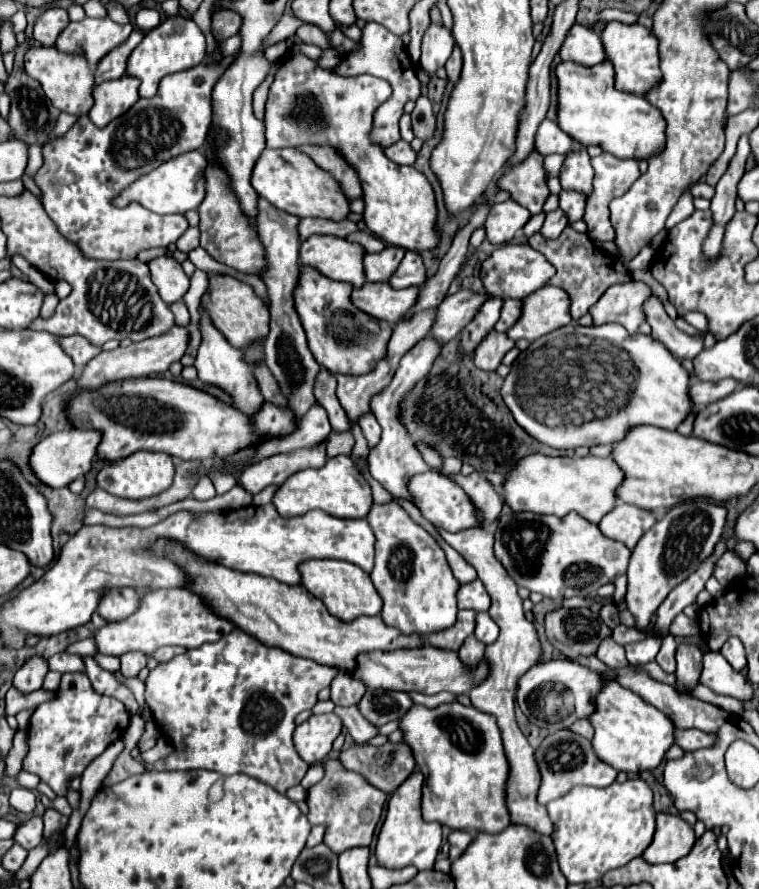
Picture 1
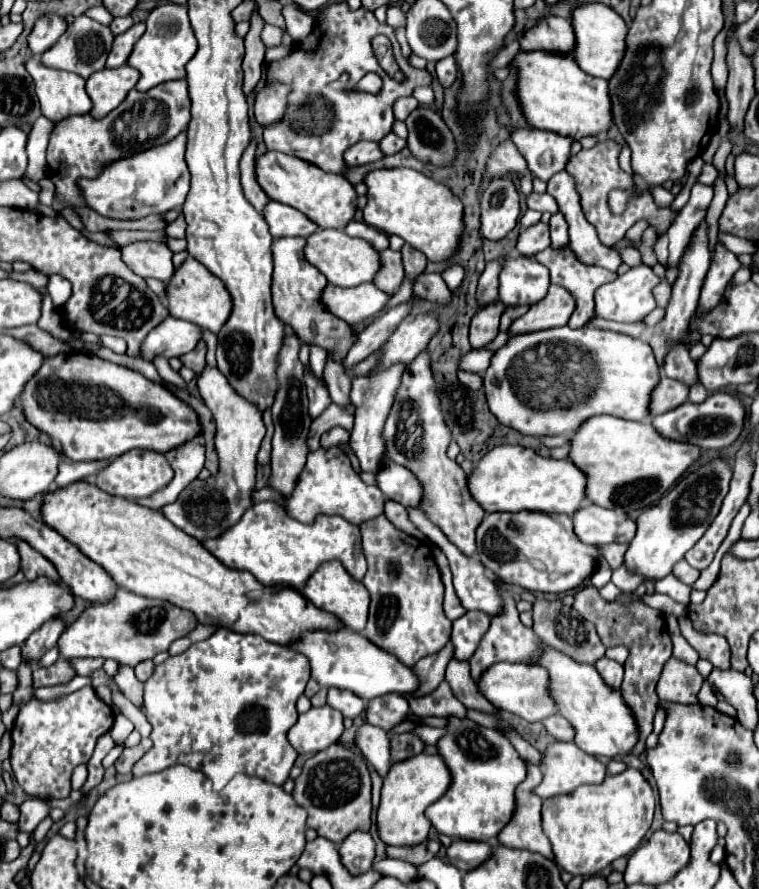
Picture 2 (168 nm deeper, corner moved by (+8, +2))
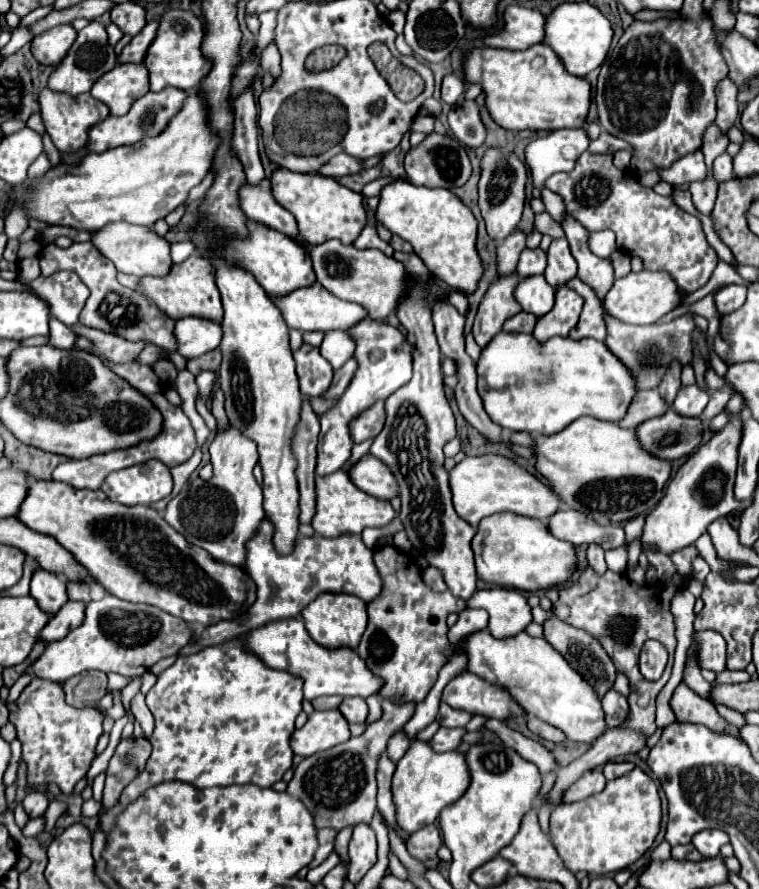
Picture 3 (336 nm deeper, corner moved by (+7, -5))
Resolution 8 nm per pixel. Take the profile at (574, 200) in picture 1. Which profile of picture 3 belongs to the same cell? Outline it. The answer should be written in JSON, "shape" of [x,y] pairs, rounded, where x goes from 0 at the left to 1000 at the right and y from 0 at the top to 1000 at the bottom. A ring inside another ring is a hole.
{"shape":[[[746,268],[727,272],[722,281],[722,301],[717,306],[717,313],[727,324],[746,322],[754,313],[759,313],[759,292],[751,286]]]}

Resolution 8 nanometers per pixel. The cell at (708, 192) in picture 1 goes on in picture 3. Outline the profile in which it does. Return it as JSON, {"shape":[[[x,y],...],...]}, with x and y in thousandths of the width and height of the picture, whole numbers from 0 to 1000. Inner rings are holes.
{"shape":[[[959,171],[949,173],[941,180],[941,198],[943,198],[943,202],[959,202],[959,198],[967,198],[967,193],[964,193],[964,175]]]}

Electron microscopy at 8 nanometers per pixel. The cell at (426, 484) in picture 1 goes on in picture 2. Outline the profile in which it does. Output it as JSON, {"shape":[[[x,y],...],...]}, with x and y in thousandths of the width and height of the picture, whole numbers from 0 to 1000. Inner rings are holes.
{"shape":[[[510,519],[502,532],[497,532],[497,541],[499,541],[499,550],[510,561],[518,561],[534,570],[547,570],[547,573],[555,570],[557,546],[531,523]]]}

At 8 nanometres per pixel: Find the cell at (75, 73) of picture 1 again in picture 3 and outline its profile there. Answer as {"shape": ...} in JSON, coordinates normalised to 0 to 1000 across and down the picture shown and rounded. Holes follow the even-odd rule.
{"shape":[[[58,99],[53,106],[53,124],[55,124],[58,142],[71,160],[71,164],[82,173],[95,173],[95,171],[108,169],[116,160],[119,144],[145,130],[142,119],[119,106],[100,108],[100,112],[90,112],[90,108],[74,108],[74,103],[69,103],[66,99]]]}

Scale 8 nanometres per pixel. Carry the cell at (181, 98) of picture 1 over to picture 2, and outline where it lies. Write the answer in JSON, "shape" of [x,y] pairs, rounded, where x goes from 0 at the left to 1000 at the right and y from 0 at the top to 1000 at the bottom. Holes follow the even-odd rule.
{"shape":[[[244,89],[220,91],[191,105],[175,100],[165,114],[136,134],[123,134],[120,129],[94,129],[78,136],[67,150],[62,168],[62,199],[72,206],[70,235],[83,237],[115,233],[115,226],[104,213],[107,199],[130,199],[136,190],[154,179],[223,161],[236,150],[246,147],[249,136],[252,111]]]}

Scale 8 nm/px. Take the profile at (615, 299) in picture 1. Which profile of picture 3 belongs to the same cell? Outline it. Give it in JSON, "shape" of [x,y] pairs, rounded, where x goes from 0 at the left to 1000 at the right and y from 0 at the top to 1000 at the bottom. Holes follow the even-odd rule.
{"shape":[[[830,306],[827,310],[809,317],[809,324],[798,331],[796,346],[804,355],[812,355],[814,360],[822,360],[827,364],[862,364],[875,353],[885,351],[899,340],[896,322],[888,317],[888,313],[880,306]]]}

